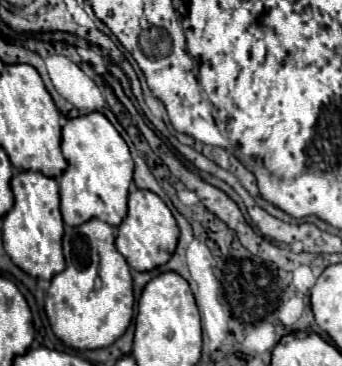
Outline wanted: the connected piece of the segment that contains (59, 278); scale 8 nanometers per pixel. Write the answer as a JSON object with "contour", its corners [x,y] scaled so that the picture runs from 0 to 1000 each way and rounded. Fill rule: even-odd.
{"contour":[[[260,598],[184,642],[196,730],[149,762],[132,811],[132,855],[155,910],[219,954],[289,954],[342,932],[389,866],[383,730],[336,680],[336,620],[295,598]]]}

